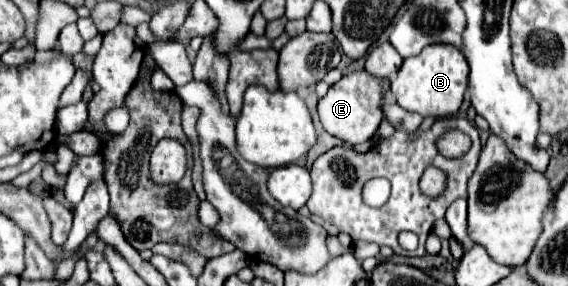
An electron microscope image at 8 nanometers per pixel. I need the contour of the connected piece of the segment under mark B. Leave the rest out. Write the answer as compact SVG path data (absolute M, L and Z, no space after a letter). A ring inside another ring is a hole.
M431 44L425 46L421 54L403 60L403 66L391 80L391 92L397 104L403 106L407 112L417 112L423 118L431 116L435 120L449 118L457 114L463 102L463 94L467 88L467 74L469 66L461 50L457 50L451 44Z

